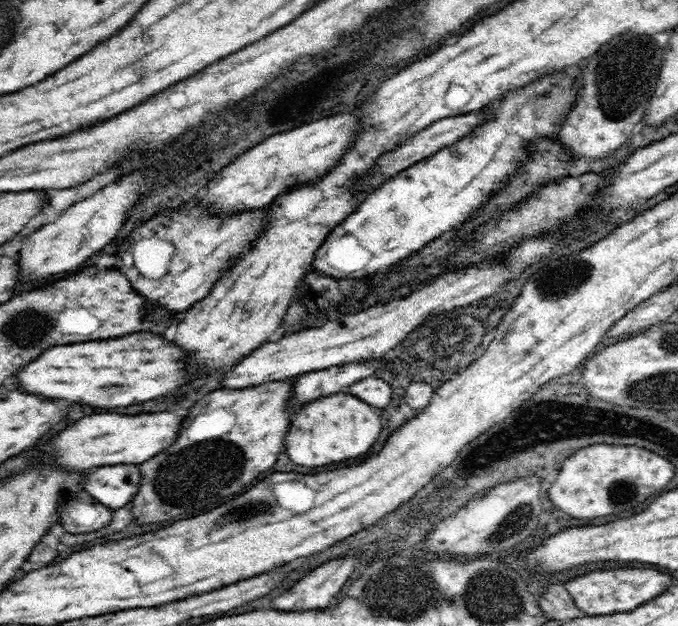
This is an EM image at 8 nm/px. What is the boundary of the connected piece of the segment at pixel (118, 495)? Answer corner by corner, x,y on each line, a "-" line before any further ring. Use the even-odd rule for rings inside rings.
106,465
95,468
96,472
93,469
84,474
83,491
113,511
132,502
140,486
139,465

